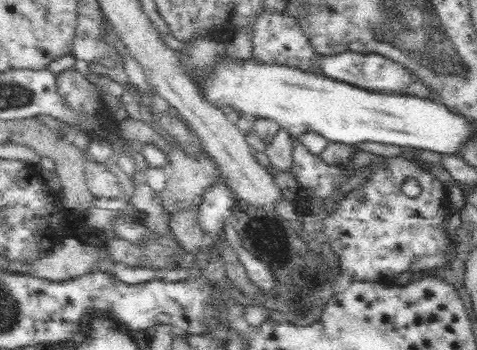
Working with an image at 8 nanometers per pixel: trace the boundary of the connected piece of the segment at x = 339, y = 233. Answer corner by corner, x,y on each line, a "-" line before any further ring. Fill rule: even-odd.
403,156
388,158
386,165
377,167
377,177
370,183
362,185
359,190
352,190
344,201
336,207
333,215
326,219
326,232
332,240
334,252
340,256
342,273
348,275
352,281
379,282
381,277
396,277
400,272
418,271
448,266
446,249
453,241
445,237
439,213
449,202
445,188
434,175
418,169
414,160
407,160
-
406,179
417,179
421,185
421,192
417,197
409,197
402,191

